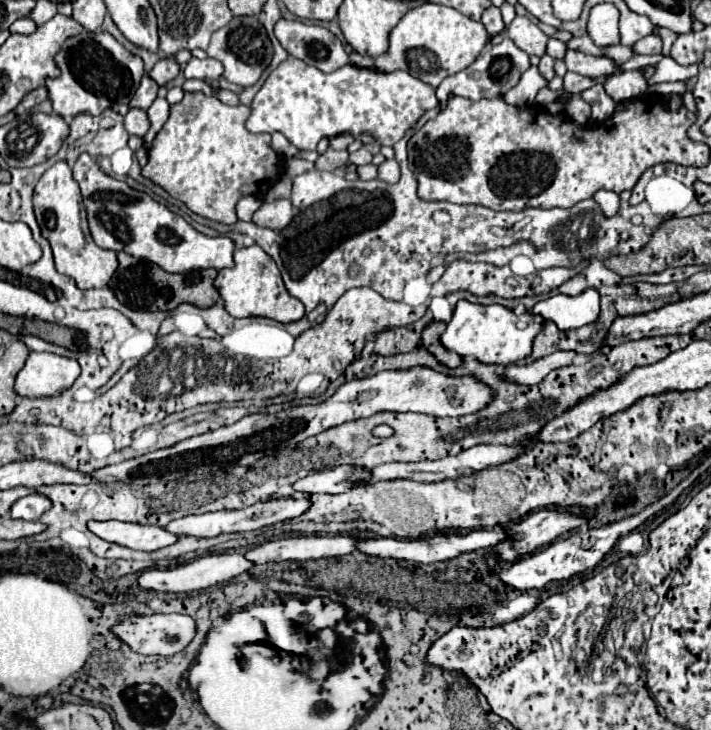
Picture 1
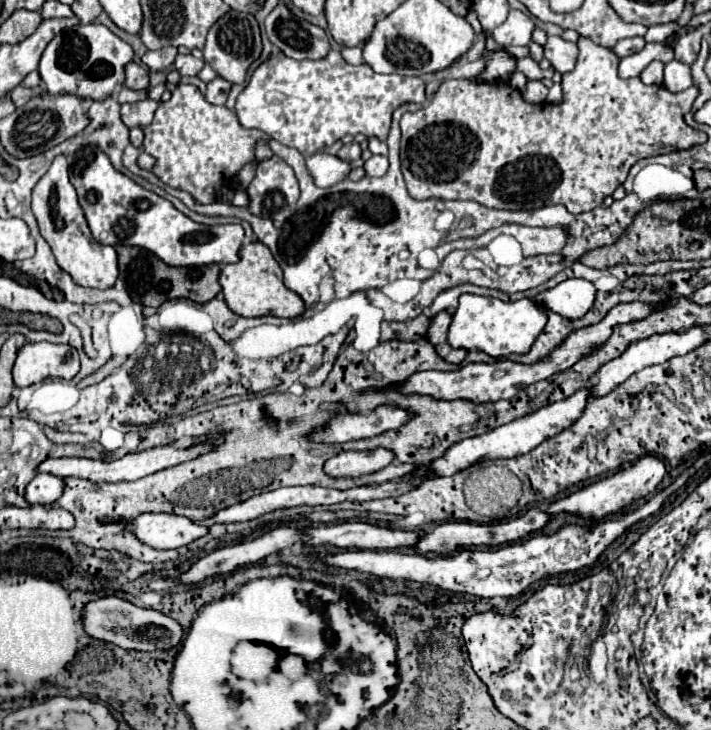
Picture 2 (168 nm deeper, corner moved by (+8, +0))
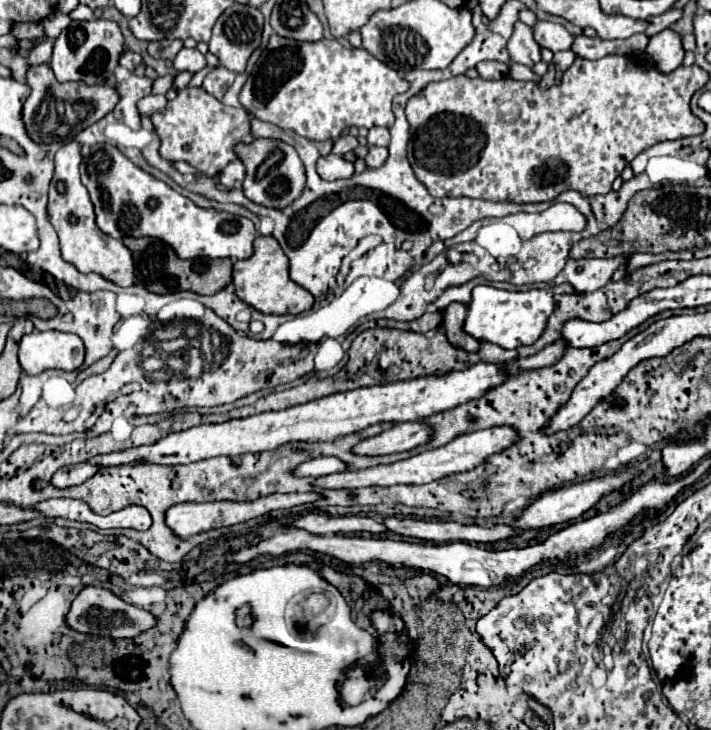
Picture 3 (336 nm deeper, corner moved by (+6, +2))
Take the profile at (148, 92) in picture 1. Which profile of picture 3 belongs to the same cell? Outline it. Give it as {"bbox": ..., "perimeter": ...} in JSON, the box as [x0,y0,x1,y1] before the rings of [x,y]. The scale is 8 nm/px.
{"bbox":[119,51,143,71],"perimeter":[[[125,51],[125,53],[121,55],[121,59],[119,59],[119,65],[121,65],[121,67],[125,67],[125,69],[129,69],[129,71],[133,71],[135,67],[143,65],[143,57],[141,57],[139,53]]]}

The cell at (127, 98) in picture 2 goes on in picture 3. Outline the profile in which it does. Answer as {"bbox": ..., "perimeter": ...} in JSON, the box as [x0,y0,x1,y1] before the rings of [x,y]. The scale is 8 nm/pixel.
{"bbox":[151,75,173,93],"perimeter":[[[165,75],[165,77],[159,77],[153,81],[151,85],[151,93],[167,93],[171,89],[171,83],[173,83],[173,75]]]}

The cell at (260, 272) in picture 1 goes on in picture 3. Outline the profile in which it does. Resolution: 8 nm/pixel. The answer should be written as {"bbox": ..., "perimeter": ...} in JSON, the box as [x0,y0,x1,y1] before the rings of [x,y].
{"bbox":[233,237,313,315],"perimeter":[[[257,237],[253,249],[255,251],[249,259],[233,263],[235,295],[265,315],[299,315],[309,311],[313,295],[289,279],[289,259],[281,251],[279,243],[273,237]]]}

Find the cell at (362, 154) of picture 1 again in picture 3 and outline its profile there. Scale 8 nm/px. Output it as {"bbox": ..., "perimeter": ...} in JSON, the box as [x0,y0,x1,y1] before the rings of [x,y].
{"bbox":[333,135,359,155],"perimeter":[[[341,135],[341,137],[335,141],[335,145],[333,145],[333,153],[345,155],[345,153],[349,153],[349,151],[355,151],[357,147],[359,147],[357,137],[353,137],[353,135]]]}

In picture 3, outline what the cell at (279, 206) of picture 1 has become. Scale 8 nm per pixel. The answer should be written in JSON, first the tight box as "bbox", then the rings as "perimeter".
{"bbox":[235,139,305,209],"perimeter":[[[255,139],[249,145],[237,145],[235,151],[247,167],[247,177],[243,181],[243,193],[247,199],[263,207],[285,209],[301,197],[305,189],[305,167],[291,145],[275,139]]]}

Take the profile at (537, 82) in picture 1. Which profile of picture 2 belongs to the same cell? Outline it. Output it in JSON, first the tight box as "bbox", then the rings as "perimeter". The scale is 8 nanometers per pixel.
{"bbox":[515,57,553,79],"perimeter":[[[523,57],[523,59],[515,59],[517,61],[517,69],[519,71],[523,71],[525,75],[527,75],[527,79],[543,79],[543,77],[551,77],[553,75],[553,69],[547,69],[547,71],[543,71],[541,67],[539,67],[539,63],[537,61],[533,61],[531,57]]]}

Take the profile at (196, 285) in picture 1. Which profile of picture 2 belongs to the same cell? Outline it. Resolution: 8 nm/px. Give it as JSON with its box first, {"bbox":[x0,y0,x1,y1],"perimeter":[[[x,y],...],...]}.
{"bbox":[117,245,219,307],"perimeter":[[[117,245],[117,255],[119,255],[119,279],[125,281],[133,301],[149,307],[159,307],[169,299],[185,297],[195,303],[205,303],[211,301],[219,291],[219,265],[201,265],[201,267],[171,267],[165,265],[155,253],[149,253],[147,249],[141,247],[127,247],[127,245]]]}

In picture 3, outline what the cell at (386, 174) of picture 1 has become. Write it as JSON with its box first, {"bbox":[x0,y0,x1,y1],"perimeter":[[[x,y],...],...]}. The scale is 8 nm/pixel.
{"bbox":[365,147,387,169],"perimeter":[[[369,147],[365,163],[367,163],[367,167],[377,169],[377,167],[381,167],[385,163],[385,159],[387,159],[387,149],[385,147]]]}

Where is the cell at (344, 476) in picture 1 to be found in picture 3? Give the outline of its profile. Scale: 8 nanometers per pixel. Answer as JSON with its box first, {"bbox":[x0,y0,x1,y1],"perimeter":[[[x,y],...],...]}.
{"bbox":[351,421,431,457],"perimeter":[[[421,421],[399,423],[399,425],[393,425],[389,431],[363,439],[351,451],[355,455],[367,455],[367,457],[411,451],[411,449],[427,443],[429,435],[431,435],[431,429],[427,425],[423,425]]]}

